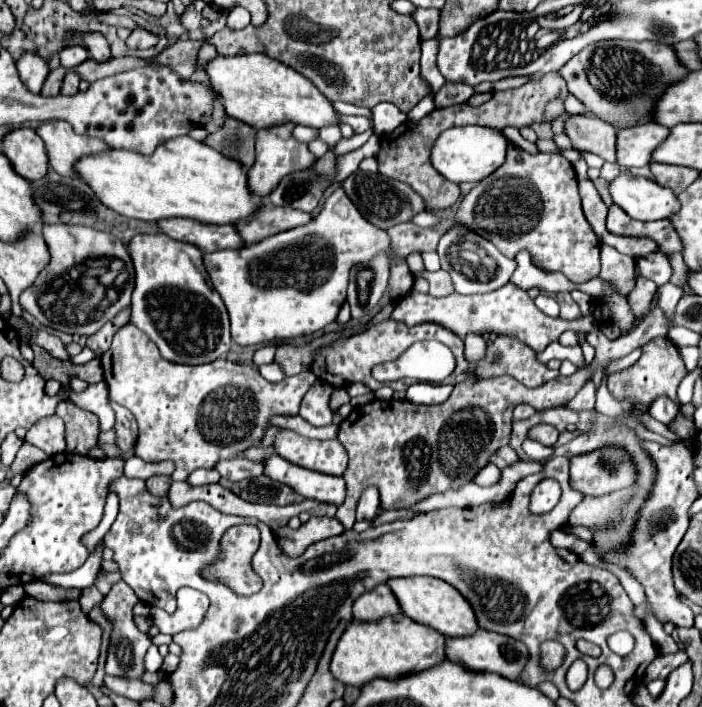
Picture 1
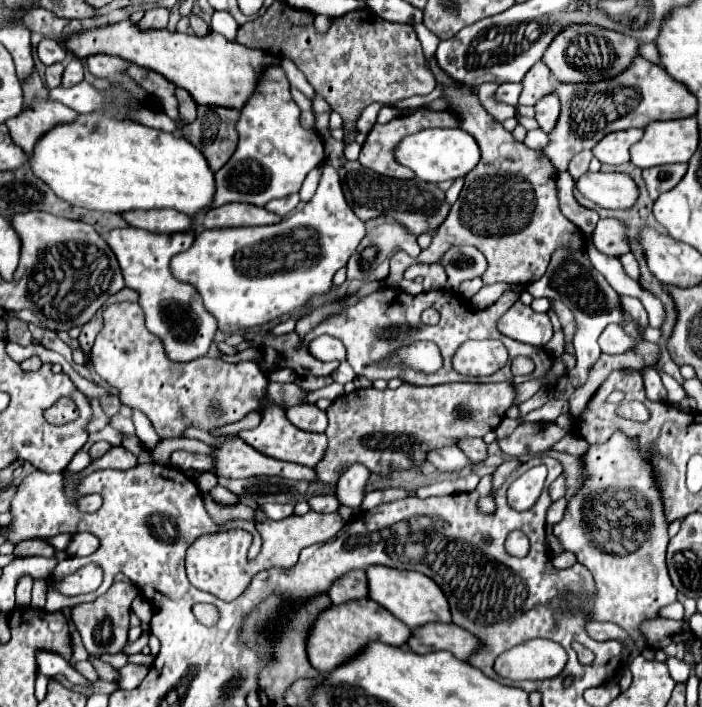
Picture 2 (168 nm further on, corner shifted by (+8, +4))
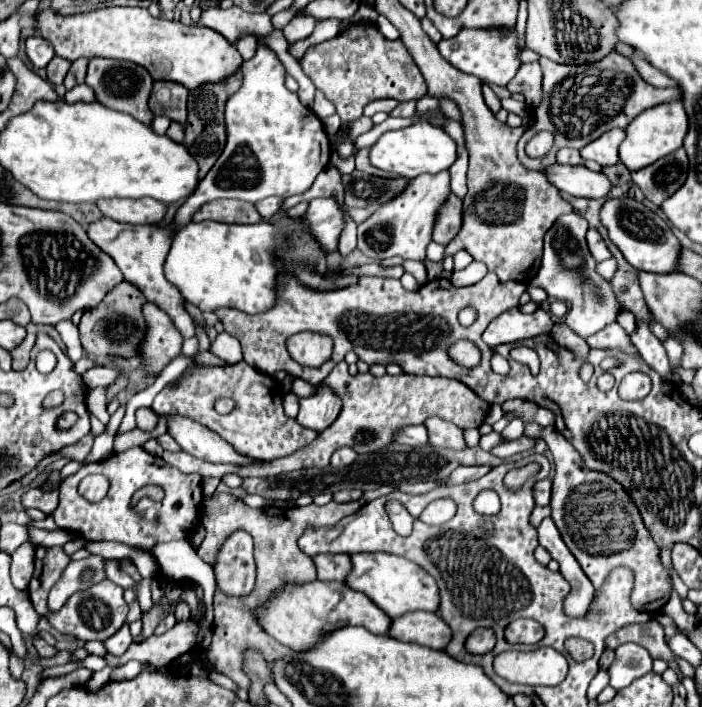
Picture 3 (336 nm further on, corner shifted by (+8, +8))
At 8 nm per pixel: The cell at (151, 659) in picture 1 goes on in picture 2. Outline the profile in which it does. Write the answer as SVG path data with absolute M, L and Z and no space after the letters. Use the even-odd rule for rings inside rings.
M109 653L107 655L99 655L99 659L103 663L107 663L107 665L111 665L111 667L115 667L115 669L127 665L127 655L123 655L123 653L117 653L117 655L109 655Z

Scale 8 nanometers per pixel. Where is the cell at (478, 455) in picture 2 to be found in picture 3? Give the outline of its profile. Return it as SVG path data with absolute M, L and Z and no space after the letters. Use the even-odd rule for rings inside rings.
M427 419L427 431L431 435L431 445L447 449L467 449L463 429L447 423L443 419Z

